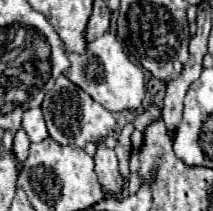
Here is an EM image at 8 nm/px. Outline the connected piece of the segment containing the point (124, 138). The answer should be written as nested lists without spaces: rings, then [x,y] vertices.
[[[128,122],[122,132],[118,134],[118,144],[116,144],[116,154],[118,154],[118,162],[120,162],[120,174],[128,180],[130,170],[128,170],[128,158],[130,158],[130,150],[132,150],[132,142],[130,142],[130,134],[132,134],[134,126],[132,122]]]

